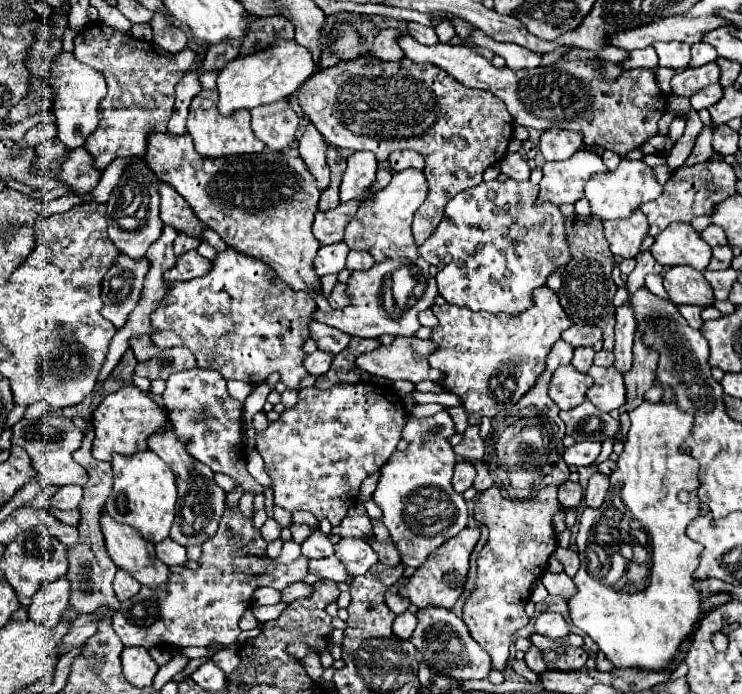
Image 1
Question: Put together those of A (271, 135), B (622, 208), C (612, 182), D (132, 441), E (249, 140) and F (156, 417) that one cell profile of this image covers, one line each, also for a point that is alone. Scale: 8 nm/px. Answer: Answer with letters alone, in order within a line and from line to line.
A
B C
D F
E

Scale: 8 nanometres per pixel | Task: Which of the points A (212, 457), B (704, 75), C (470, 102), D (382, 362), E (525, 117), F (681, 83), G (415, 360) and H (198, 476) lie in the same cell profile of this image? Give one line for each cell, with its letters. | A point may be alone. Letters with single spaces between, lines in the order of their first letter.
A
B F
C
D G
E
H

